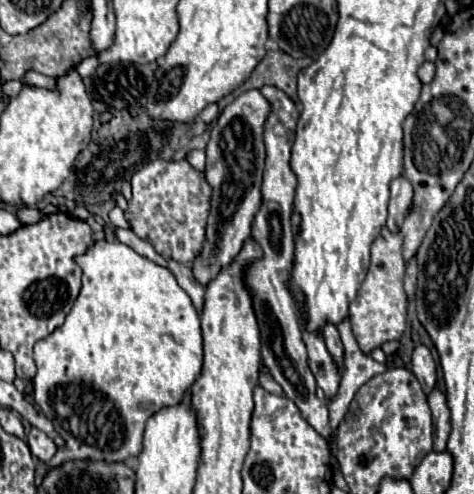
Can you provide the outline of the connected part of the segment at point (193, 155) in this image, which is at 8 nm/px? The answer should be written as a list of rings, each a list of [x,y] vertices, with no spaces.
[[[193,149],[187,153],[187,161],[197,167],[197,171],[205,169],[205,151],[203,149]]]

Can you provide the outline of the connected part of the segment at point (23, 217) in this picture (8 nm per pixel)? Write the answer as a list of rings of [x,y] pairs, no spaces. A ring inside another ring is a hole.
[[[23,207],[23,209],[19,209],[17,219],[21,223],[35,223],[35,221],[41,219],[41,211],[39,209],[31,209],[31,207]]]

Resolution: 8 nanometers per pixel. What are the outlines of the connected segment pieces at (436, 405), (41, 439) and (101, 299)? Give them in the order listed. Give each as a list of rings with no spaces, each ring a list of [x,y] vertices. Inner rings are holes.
[[[435,387],[429,393],[429,407],[433,413],[433,449],[445,451],[447,437],[449,437],[449,407],[445,395]]]
[[[33,427],[31,433],[27,435],[27,443],[29,443],[31,453],[37,455],[41,461],[49,461],[58,449],[51,437],[47,433],[39,431],[37,427]]]
[[[95,241],[83,255],[75,257],[75,263],[81,267],[83,271],[83,285],[79,291],[79,297],[73,305],[73,309],[69,311],[65,323],[61,327],[57,327],[57,331],[53,331],[51,335],[47,335],[45,339],[39,339],[35,343],[35,363],[37,363],[37,375],[33,377],[33,397],[37,407],[45,413],[45,417],[51,417],[51,423],[55,427],[55,431],[63,437],[65,445],[59,449],[59,453],[63,455],[63,459],[105,459],[105,461],[127,461],[131,457],[137,457],[141,453],[143,447],[143,433],[145,433],[145,421],[157,413],[161,407],[165,405],[173,405],[179,403],[185,397],[185,391],[189,391],[189,387],[193,385],[193,381],[199,377],[201,373],[201,365],[203,365],[203,339],[201,339],[201,325],[199,325],[199,315],[197,311],[193,311],[191,299],[189,295],[177,285],[175,275],[167,269],[161,267],[153,261],[149,261],[147,257],[135,253],[131,247],[119,243],[119,241]]]

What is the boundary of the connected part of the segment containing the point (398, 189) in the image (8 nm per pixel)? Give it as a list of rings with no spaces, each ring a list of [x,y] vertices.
[[[399,175],[391,181],[391,201],[389,201],[389,217],[387,217],[387,227],[391,231],[399,231],[407,209],[413,199],[413,187],[407,177]]]

